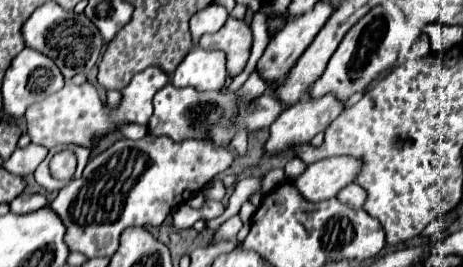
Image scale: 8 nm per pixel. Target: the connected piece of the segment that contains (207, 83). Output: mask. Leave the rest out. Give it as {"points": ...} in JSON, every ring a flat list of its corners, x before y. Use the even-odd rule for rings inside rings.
{"points":[[196,47,176,67,172,75,174,87,194,87,198,91,218,91,226,85,226,57,218,51,202,51]]}

